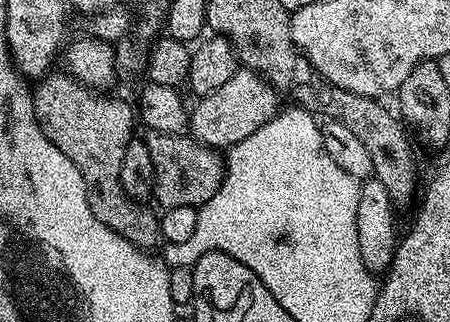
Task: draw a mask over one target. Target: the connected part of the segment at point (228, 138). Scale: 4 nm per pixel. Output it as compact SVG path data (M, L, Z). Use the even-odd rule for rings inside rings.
M244 66L238 67L219 90L211 90L211 94L200 97L197 105L192 105L189 113L188 131L194 140L206 144L209 148L228 150L234 148L243 138L248 138L259 130L273 116L277 115L279 93L277 89L267 86L266 80Z

